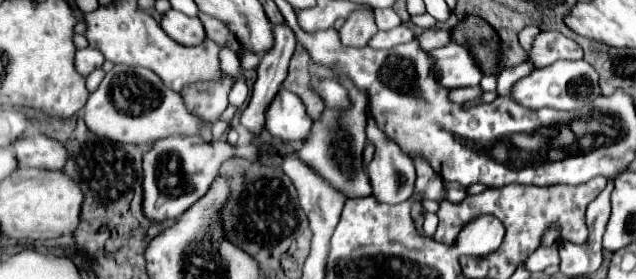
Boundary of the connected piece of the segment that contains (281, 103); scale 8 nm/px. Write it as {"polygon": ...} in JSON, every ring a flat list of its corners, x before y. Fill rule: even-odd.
{"polygon":[[281,90,267,110,267,132,283,142,291,142,291,146,297,150,307,140,311,126,313,120,307,116,301,98,289,90]]}

